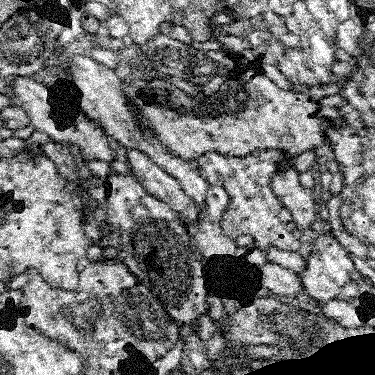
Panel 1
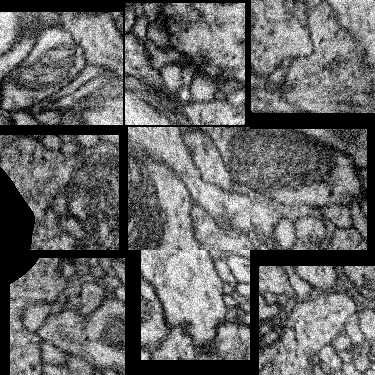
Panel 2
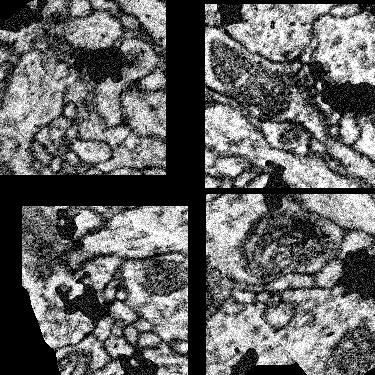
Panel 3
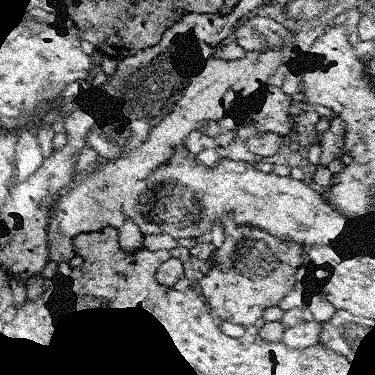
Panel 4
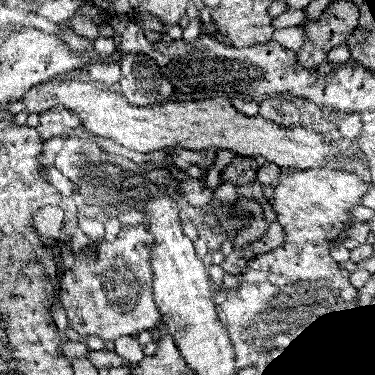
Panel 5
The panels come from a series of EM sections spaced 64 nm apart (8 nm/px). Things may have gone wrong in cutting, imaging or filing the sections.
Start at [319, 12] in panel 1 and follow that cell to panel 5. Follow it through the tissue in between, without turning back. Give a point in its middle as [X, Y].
[72, 351]

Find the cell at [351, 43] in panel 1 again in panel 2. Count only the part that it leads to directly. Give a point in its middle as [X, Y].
[81, 370]

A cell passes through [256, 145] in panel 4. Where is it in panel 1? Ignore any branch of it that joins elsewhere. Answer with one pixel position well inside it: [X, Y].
[301, 201]

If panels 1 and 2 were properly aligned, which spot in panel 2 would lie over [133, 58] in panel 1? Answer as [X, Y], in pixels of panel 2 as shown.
[83, 153]

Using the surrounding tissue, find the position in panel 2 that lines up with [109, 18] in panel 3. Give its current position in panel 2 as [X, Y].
[358, 239]

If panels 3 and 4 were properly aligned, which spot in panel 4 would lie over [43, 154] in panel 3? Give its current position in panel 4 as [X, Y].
[326, 143]

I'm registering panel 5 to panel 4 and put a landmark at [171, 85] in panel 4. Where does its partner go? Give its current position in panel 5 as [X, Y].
[221, 86]

